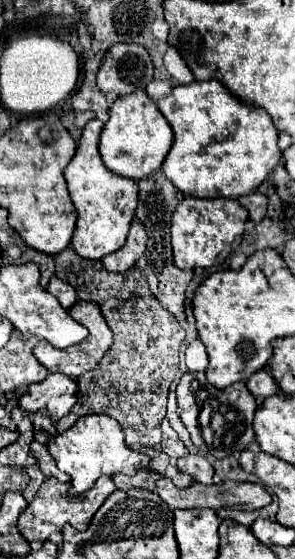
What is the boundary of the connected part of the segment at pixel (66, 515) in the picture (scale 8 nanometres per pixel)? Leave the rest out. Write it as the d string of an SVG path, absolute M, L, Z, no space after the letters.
M48 477L48 479L40 485L40 489L38 489L36 497L32 499L32 503L28 503L28 507L24 509L24 513L18 517L18 531L20 531L22 537L24 537L26 541L30 541L30 543L32 543L32 541L40 541L40 543L48 541L48 537L50 537L54 531L62 531L62 527L64 527L66 523L70 523L70 525L76 527L78 531L84 531L84 529L88 527L90 519L94 517L94 513L100 509L100 505L106 501L106 497L108 497L114 489L116 489L116 487L114 487L112 479L110 479L110 477L104 477L104 479L98 479L96 485L94 485L90 491L86 491L84 495L72 497L72 495L68 495L66 483L58 483L56 477Z

